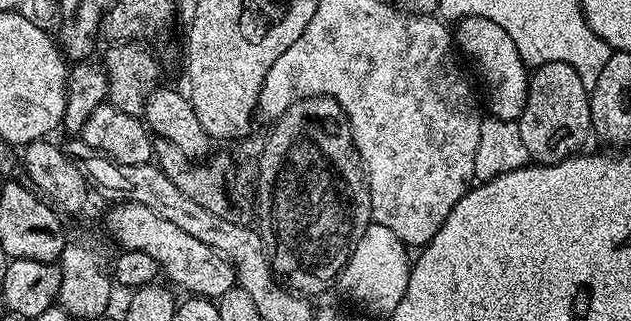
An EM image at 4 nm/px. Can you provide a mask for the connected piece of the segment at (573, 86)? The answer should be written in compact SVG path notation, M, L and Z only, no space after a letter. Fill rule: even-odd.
M551 61L542 67L532 68L529 75L529 88L527 89L526 104L523 106L522 115L517 119L519 134L523 136L523 145L527 145L527 153L534 164L558 163L561 159L569 159L578 154L581 147L591 139L593 122L589 108L589 91L579 81L579 73L571 69L571 65L563 65L563 61Z

